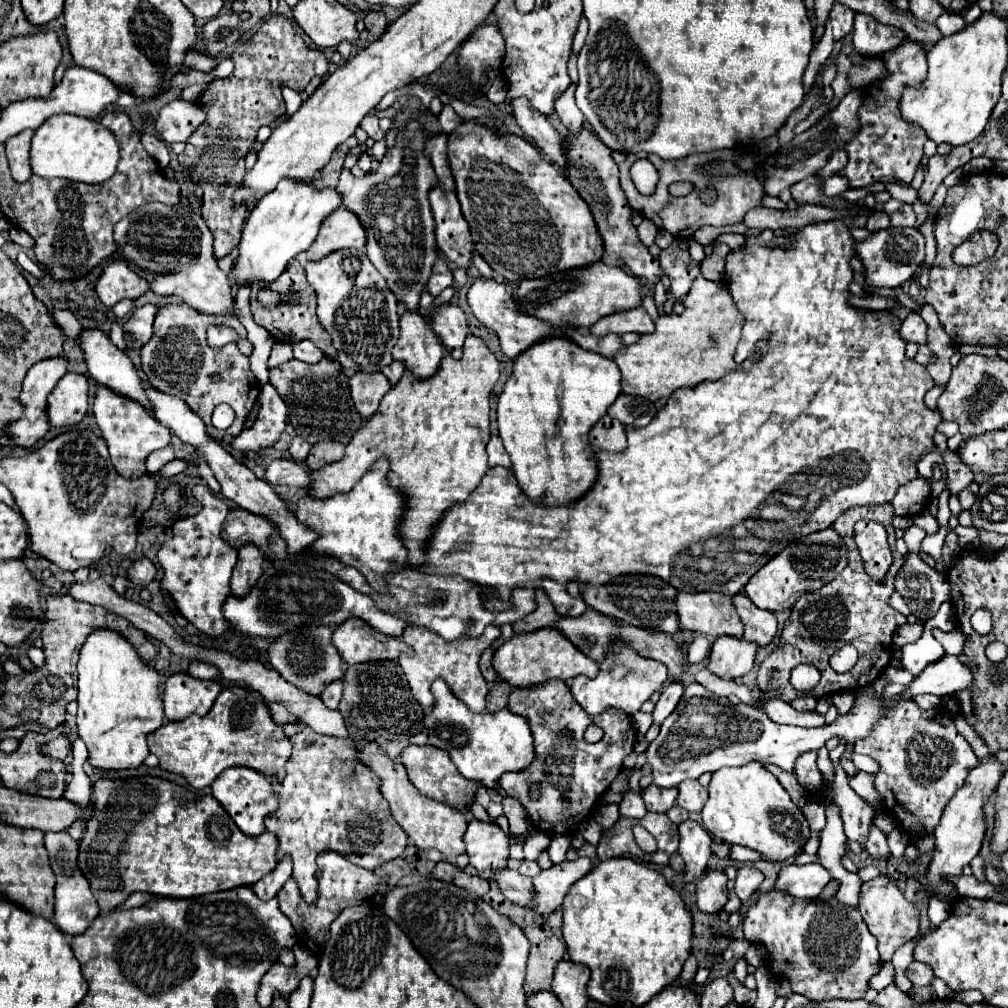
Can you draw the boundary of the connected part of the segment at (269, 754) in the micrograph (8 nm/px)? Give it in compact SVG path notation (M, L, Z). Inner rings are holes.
M226 687L218 695L214 707L204 715L190 715L182 721L166 721L148 737L150 753L158 755L160 767L182 773L186 781L196 787L208 787L214 779L232 765L246 765L264 775L282 773L292 753L292 743L280 725L270 721L266 713L266 699L250 687Z

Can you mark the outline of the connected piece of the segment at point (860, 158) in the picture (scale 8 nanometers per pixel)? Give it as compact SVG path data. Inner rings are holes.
M904 41L902 45L898 45L898 49L886 53L884 61L888 67L888 77L884 81L878 81L878 87L876 83L872 83L864 93L864 105L860 109L862 129L858 137L852 139L850 145L846 145L848 165L840 171L840 175L848 177L852 187L868 187L876 181L898 181L910 185L918 163L924 157L922 147L928 141L926 131L902 117L900 101L904 89L918 89L918 85L922 85L922 81L926 79L926 51L920 43Z

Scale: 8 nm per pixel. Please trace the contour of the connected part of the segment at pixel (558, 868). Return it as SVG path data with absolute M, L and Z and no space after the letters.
M578 857L576 861L564 861L560 865L554 865L548 871L542 871L538 877L534 877L534 889L536 889L536 907L534 911L540 915L550 915L554 909L562 905L564 895L568 889L582 879L592 869L590 857Z

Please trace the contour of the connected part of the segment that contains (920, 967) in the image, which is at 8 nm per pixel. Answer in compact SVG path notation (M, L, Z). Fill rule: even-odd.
M912 961L906 973L908 973L910 981L914 985L920 985L920 987L930 987L932 981L934 981L934 971L922 961Z

